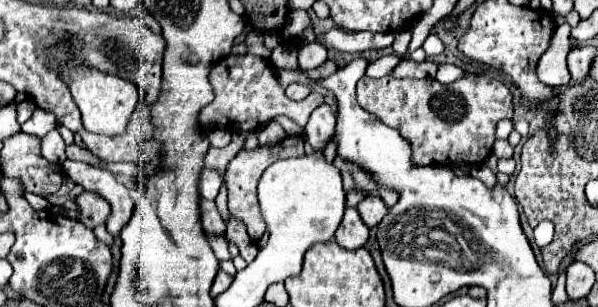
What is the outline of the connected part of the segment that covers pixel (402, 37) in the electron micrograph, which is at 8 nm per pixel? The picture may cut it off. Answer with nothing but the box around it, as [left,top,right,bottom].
[392,29,412,55]

